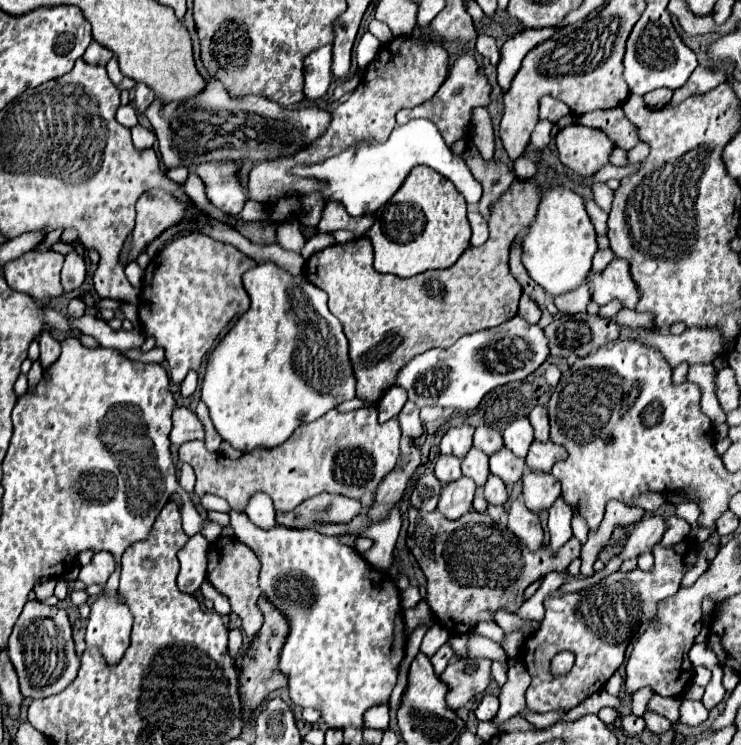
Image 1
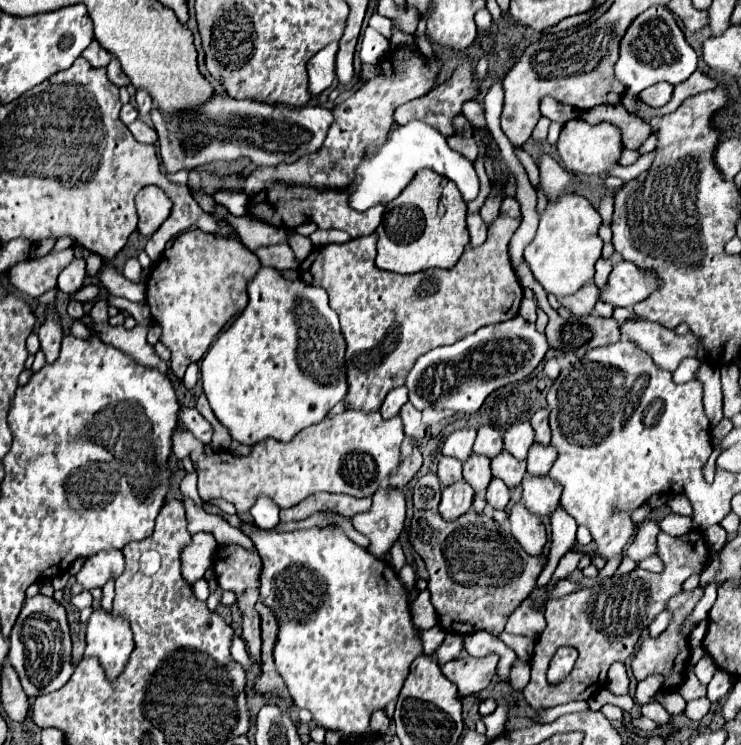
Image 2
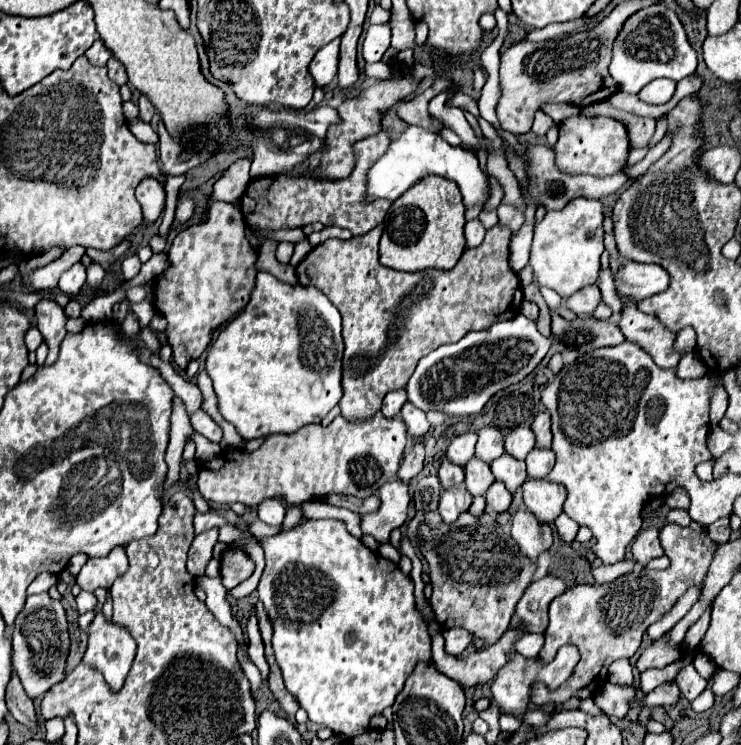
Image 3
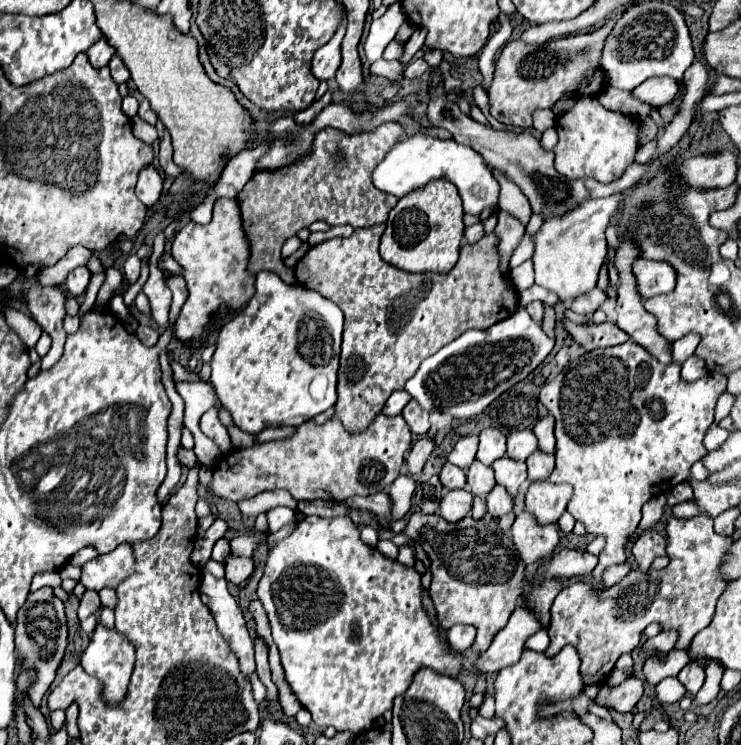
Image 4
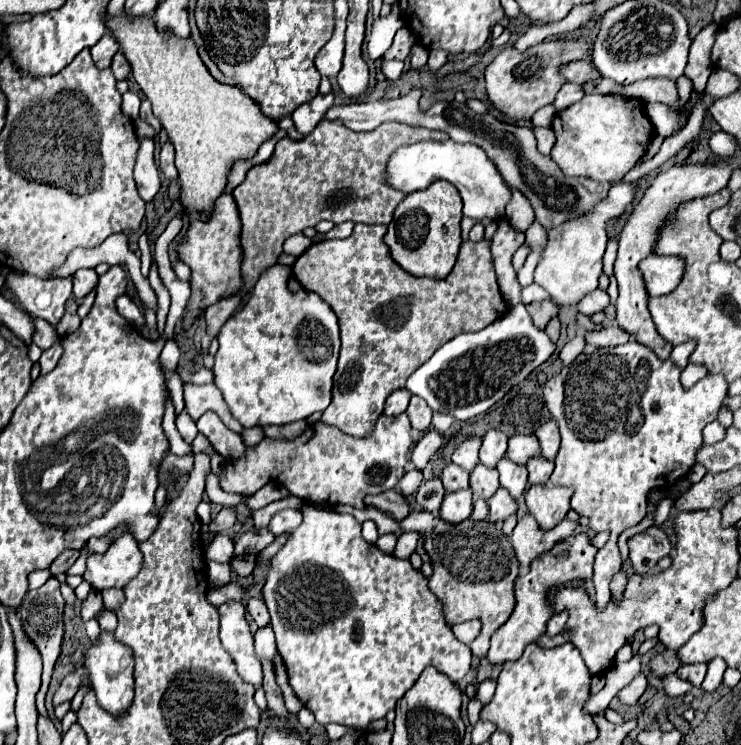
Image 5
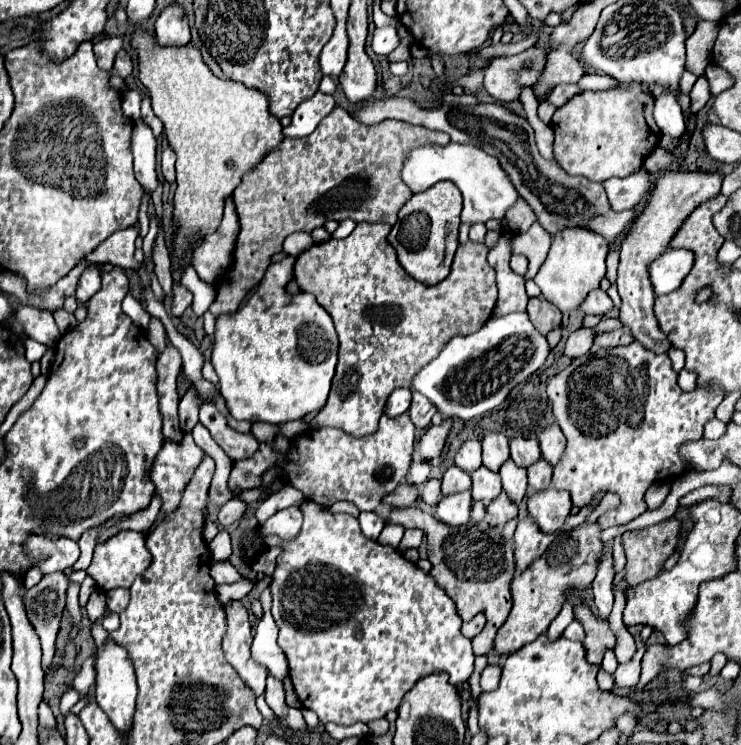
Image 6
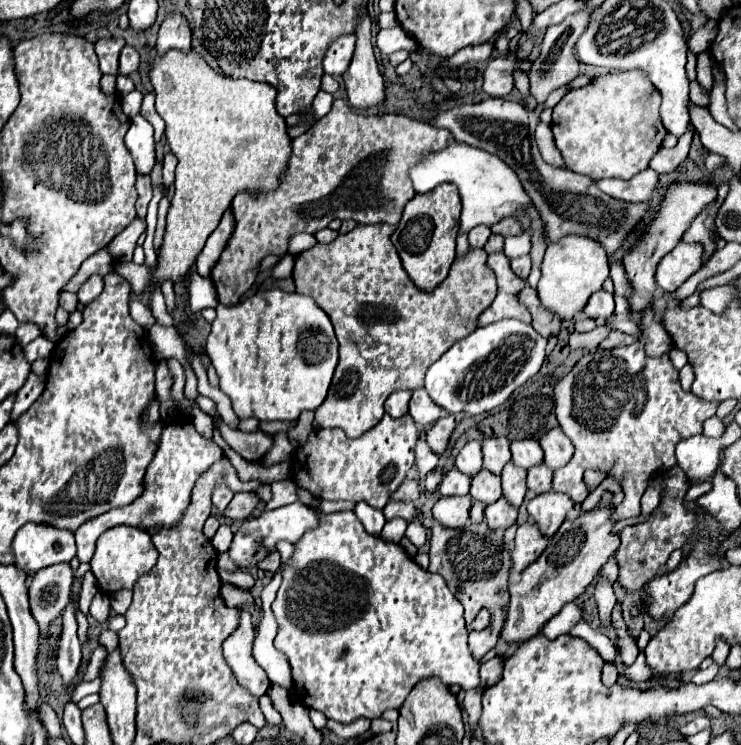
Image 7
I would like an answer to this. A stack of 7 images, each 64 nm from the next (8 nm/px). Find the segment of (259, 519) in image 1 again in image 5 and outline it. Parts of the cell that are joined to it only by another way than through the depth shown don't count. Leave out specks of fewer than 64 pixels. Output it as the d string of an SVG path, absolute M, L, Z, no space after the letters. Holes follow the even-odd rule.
M282 510L276 516L272 516L268 530L272 534L278 534L278 536L280 534L292 534L300 524L302 524L300 510Z

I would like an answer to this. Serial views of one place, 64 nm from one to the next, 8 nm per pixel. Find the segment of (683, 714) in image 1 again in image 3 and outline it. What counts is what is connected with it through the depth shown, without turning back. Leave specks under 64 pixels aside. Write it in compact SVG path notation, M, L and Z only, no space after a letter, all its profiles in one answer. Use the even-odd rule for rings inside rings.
M716 672L708 678L708 686L706 686L706 690L692 702L692 710L696 710L696 712L704 712L704 710L708 710L708 708L714 704L714 692L712 692L712 680L714 680L714 676L716 676Z

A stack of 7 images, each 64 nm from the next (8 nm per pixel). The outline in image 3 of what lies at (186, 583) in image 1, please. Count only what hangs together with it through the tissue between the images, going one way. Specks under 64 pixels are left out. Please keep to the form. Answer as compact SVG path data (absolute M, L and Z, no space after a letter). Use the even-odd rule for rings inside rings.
M212 528L208 532L202 532L194 538L192 548L188 552L188 570L194 572L194 576L202 576L206 570L206 564L212 558L212 548L216 544L218 538L218 530Z

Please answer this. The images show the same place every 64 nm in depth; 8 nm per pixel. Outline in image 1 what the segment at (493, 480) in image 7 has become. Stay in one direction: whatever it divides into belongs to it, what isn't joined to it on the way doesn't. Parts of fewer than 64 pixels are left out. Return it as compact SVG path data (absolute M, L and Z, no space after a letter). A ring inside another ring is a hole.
M472 448L466 458L462 460L462 474L472 478L476 482L478 488L484 488L490 470L488 470L488 456L484 456L484 452L478 452L478 448Z

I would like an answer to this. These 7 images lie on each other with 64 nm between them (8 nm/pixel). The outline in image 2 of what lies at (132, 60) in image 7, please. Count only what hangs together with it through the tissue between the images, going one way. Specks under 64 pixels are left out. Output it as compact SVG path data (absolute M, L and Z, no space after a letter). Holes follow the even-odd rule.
M114 58L110 64L108 64L108 78L110 82L114 82L116 86L128 86L130 80L124 76L122 68L120 68L120 62Z

